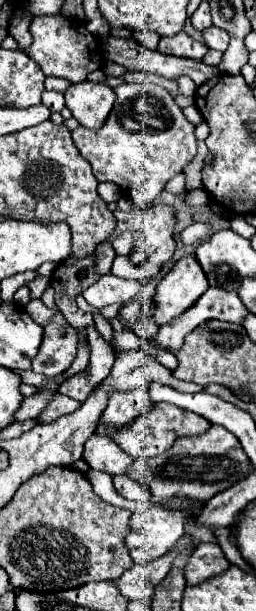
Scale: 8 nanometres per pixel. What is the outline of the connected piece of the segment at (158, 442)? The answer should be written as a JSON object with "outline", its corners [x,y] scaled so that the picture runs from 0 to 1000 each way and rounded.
{"outline":[[[625,658],[625,661],[594,661],[594,671],[531,684],[531,691],[508,694],[500,700],[453,704],[438,710],[438,720],[523,750],[602,750],[602,746],[648,743],[672,733],[672,723],[688,723],[688,717],[797,710],[797,704],[813,704],[820,697],[828,694],[805,684],[781,684],[773,678],[750,678],[703,664]]]}

